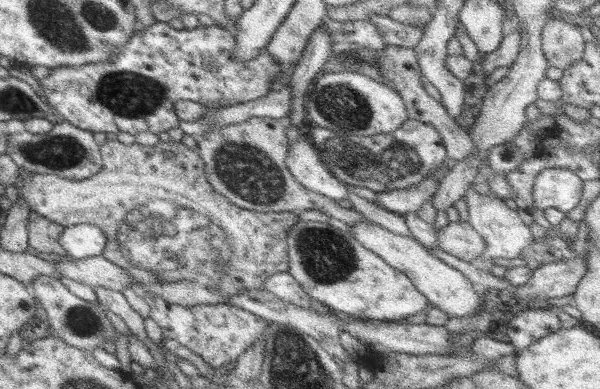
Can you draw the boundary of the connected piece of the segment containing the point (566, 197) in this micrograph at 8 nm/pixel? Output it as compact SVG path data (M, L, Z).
M547 168L534 179L531 206L538 210L555 209L566 214L578 205L582 181L572 171L563 168Z

